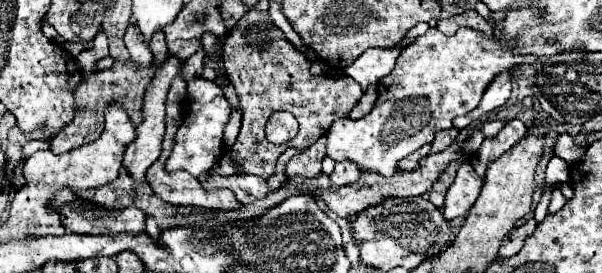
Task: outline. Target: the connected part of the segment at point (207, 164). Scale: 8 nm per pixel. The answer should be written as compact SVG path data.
M195 77L187 83L187 109L181 127L175 133L173 149L169 159L165 161L165 171L175 173L175 171L187 171L193 177L199 177L201 173L209 171L217 163L217 155L223 153L223 127L229 121L231 107L223 95L223 91L217 87L217 83L205 79L205 77Z

